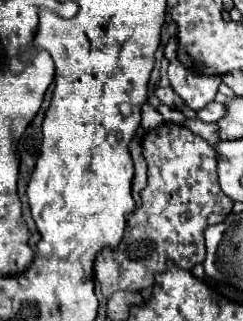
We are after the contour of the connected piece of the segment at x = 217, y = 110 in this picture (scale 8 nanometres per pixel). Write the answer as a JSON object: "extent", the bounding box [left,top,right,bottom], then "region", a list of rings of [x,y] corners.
{"extent":[196,103,226,123],"region":[[[212,103],[212,105],[206,105],[204,109],[200,109],[200,111],[196,113],[196,117],[198,117],[200,121],[206,121],[206,123],[216,123],[220,117],[224,117],[224,113],[226,113],[224,105]]]}

